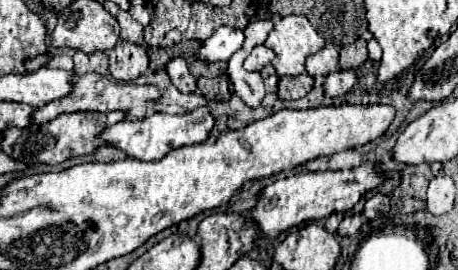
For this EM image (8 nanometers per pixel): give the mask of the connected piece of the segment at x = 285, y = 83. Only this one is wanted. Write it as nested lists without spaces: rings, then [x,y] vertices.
[[[307,73],[299,77],[281,77],[277,95],[281,99],[301,99],[313,89],[313,85],[315,85],[315,79],[309,77]]]

